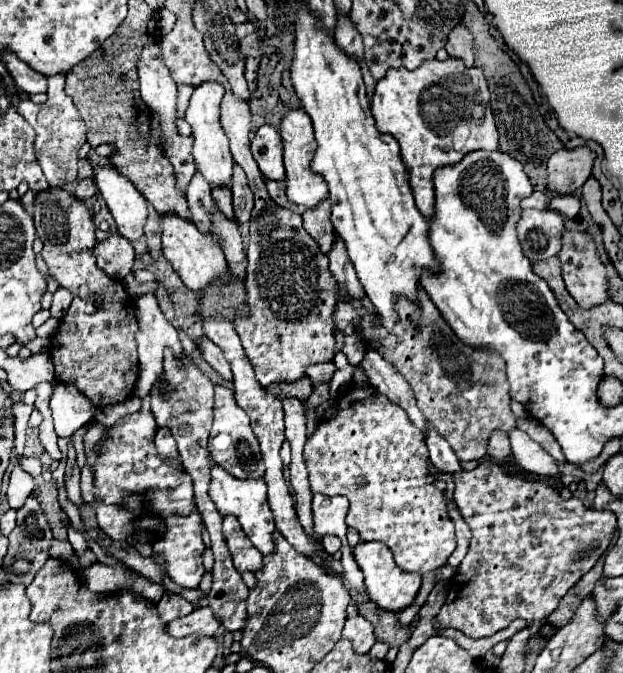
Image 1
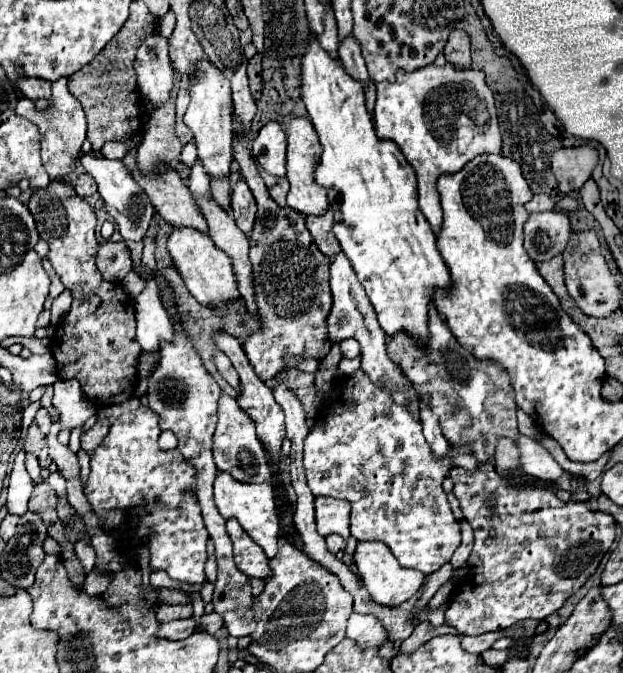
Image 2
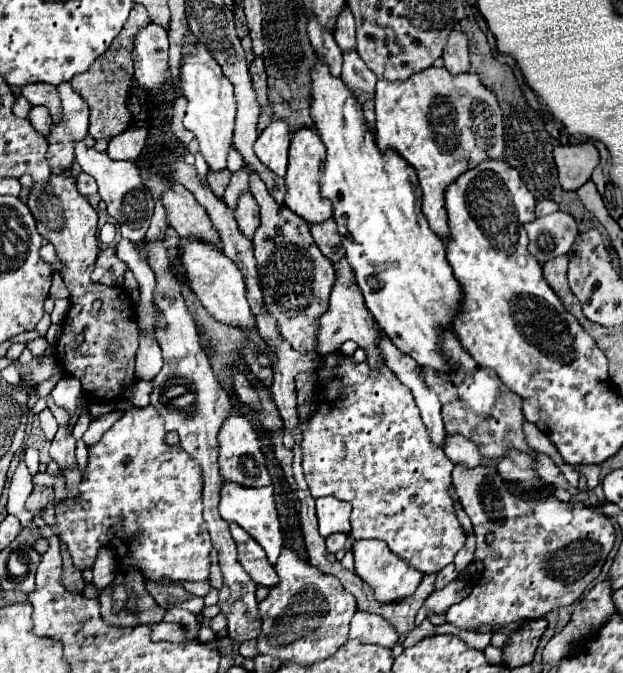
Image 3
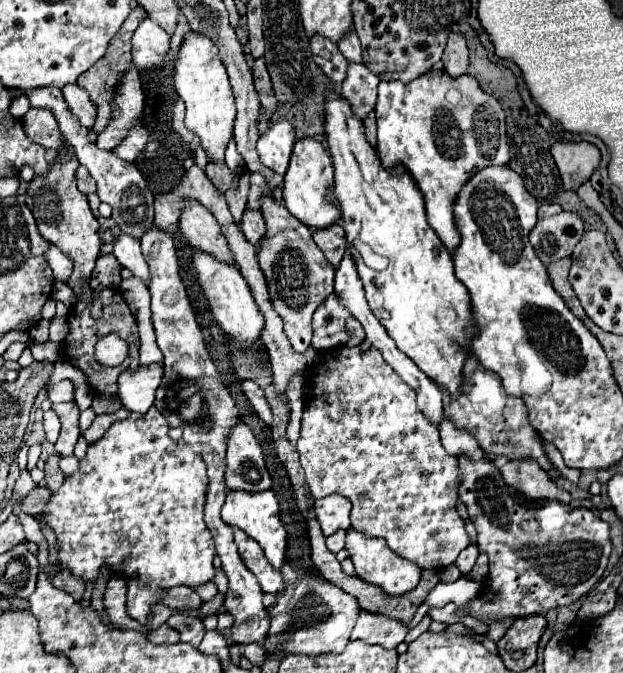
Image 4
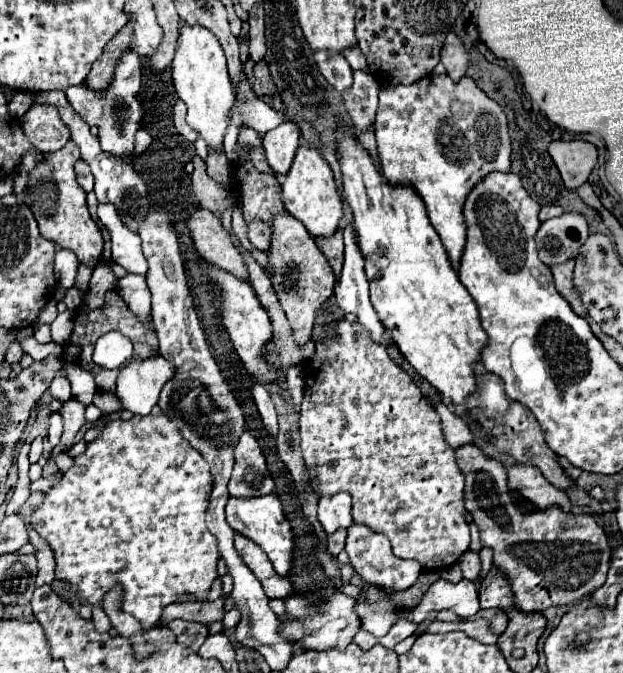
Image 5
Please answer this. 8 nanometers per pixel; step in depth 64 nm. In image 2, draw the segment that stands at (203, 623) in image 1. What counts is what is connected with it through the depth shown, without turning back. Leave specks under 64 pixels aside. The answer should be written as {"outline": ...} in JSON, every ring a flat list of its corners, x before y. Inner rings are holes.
{"outline":[[216,612,202,616,202,626,204,626,204,630,206,630,208,634,216,634,216,632,222,628,222,624,224,624,224,620,222,620,222,616,216,614],[186,618,186,620,172,620,166,624,160,624,158,628,158,638,170,638,170,640,184,640,190,634,196,632,196,620]]}

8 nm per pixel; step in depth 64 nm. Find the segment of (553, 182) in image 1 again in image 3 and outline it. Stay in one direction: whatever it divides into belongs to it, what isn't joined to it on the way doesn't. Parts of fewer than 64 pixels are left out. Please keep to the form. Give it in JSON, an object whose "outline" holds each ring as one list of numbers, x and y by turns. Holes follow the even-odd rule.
{"outline":[[590,142,582,144,566,144,556,146,552,150,556,166,558,166,558,178,564,190,578,190,584,182,590,180,594,168,600,164,598,150]]}

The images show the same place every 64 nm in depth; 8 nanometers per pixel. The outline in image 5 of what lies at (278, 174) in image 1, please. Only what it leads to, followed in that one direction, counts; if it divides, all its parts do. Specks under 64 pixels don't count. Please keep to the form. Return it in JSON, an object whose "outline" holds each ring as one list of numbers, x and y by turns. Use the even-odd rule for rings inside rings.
{"outline":[[282,122,282,126,276,126,274,130,270,130,262,140,268,166,280,176,288,174,294,162,294,154,300,146,298,144,300,130,298,126,292,126,292,124,294,122]]}

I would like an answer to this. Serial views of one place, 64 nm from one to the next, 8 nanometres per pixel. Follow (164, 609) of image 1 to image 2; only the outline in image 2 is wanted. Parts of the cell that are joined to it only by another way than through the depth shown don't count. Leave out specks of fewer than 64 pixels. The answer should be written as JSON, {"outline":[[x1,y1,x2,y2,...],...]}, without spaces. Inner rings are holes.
{"outline":[[162,604,156,614,158,622,170,622,178,618,192,618,192,606,166,606]]}

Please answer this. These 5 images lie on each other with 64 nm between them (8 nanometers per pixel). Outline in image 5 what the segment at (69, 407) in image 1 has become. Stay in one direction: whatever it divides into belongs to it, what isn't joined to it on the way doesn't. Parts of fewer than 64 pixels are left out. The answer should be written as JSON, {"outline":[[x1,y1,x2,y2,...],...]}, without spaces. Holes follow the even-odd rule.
{"outline":[[64,370,58,372,58,376,52,380,52,386,50,386,50,394,56,398,56,400,70,400,72,394,70,394,70,380,66,378]]}

